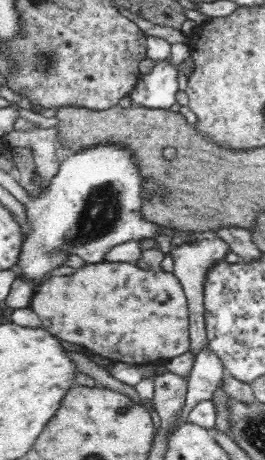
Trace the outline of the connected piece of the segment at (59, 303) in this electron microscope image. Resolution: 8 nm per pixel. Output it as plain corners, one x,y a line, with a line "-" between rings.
126,261
86,264
69,277
53,276
35,293
31,309
53,335
114,362
165,362
188,351
188,301
181,282
160,267
141,269

